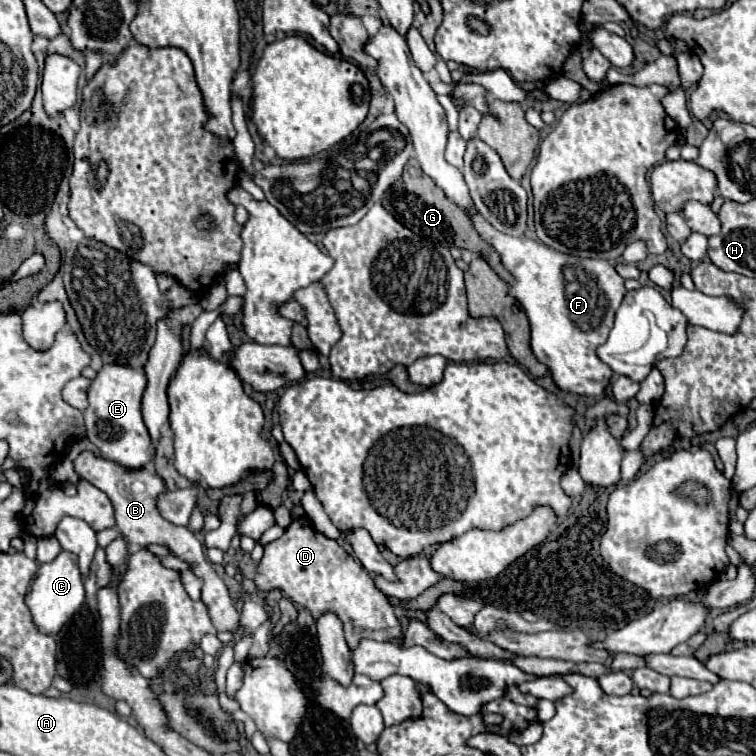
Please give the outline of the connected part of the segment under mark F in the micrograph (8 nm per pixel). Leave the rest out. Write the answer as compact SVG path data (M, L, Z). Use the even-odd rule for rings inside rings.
M476 213L472 221L482 239L494 245L504 267L516 279L510 287L510 295L514 295L526 309L536 359L550 369L554 383L562 391L588 397L602 395L614 371L598 359L596 347L608 339L614 315L626 295L624 279L608 261L572 257L532 239L504 235L484 221L480 213Z

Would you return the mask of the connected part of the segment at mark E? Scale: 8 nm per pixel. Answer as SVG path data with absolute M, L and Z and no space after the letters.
M120 363L104 365L88 389L88 409L84 411L86 437L100 449L100 455L124 465L128 469L140 469L150 461L152 441L142 423L140 399L146 387L144 371L124 367Z

